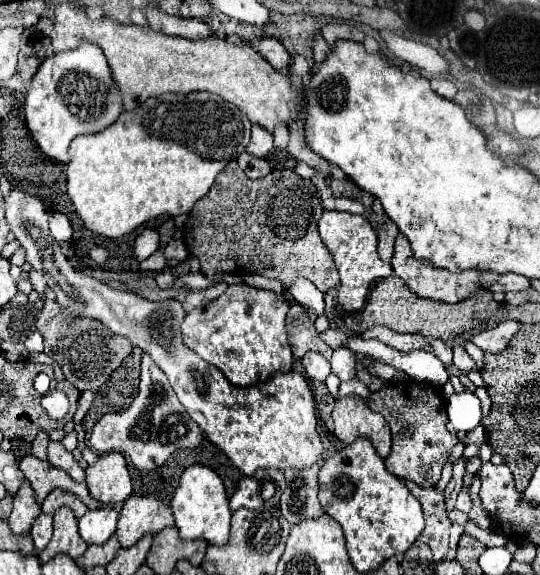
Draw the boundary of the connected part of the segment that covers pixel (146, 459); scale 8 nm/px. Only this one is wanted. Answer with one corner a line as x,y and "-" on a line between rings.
150,355
142,357
142,373
138,377
138,395
134,397
132,405
124,411
108,413
100,417
90,433
90,447
96,453
126,453
128,461
138,471
152,471
166,463
166,459
182,447
198,447
204,441
200,427
188,417
186,409
178,401
172,385
164,371
154,363

